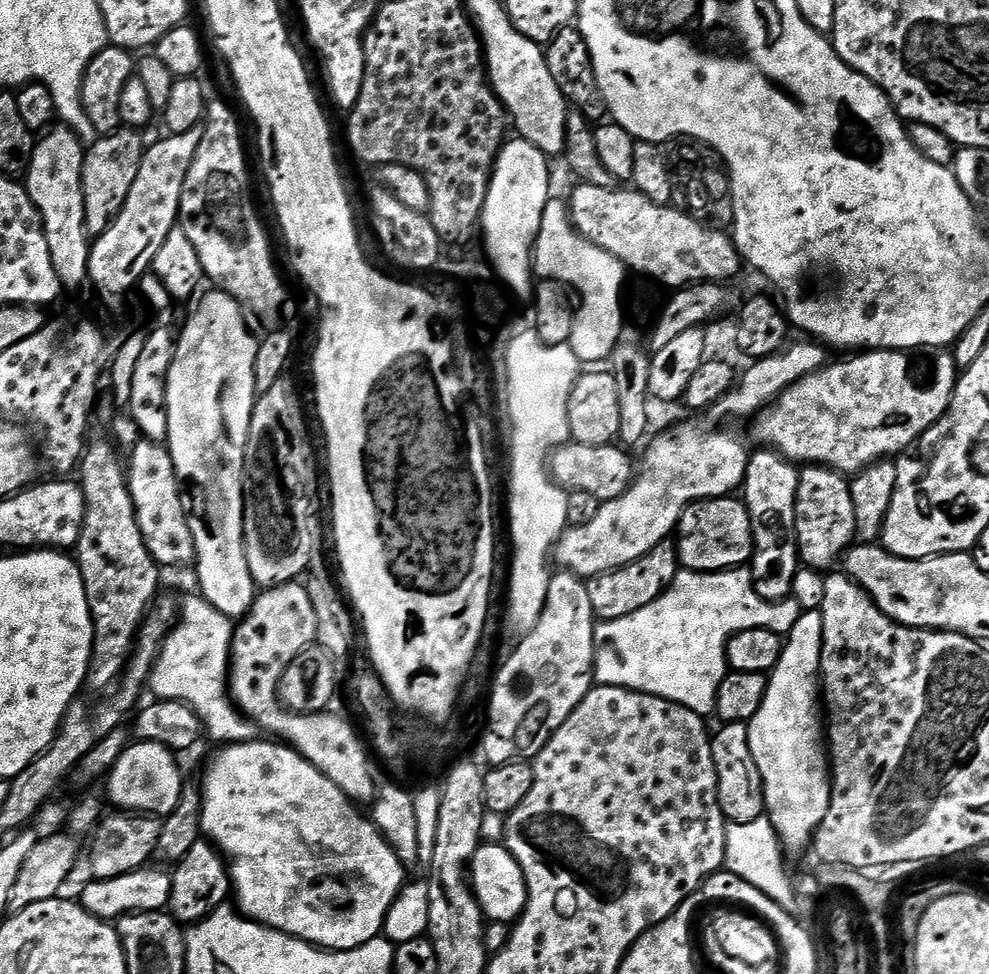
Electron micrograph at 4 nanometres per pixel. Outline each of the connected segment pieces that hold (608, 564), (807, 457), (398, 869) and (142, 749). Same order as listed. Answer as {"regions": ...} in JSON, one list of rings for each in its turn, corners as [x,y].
{"regions":[[[[688,420],[685,424],[680,424],[677,428],[672,428],[669,432],[664,432],[661,436],[653,435],[650,443],[643,449],[644,457],[638,460],[638,475],[629,484],[627,490],[625,490],[618,498],[613,500],[605,500],[601,503],[600,509],[595,514],[594,518],[585,525],[578,525],[576,527],[567,527],[564,533],[560,535],[559,540],[554,545],[554,560],[556,560],[561,569],[566,572],[571,572],[573,576],[579,576],[581,578],[591,578],[593,576],[600,576],[604,572],[613,572],[616,568],[626,566],[630,562],[634,562],[638,558],[642,558],[642,554],[646,554],[650,550],[654,550],[658,545],[665,543],[675,533],[676,524],[680,520],[680,515],[698,500],[716,500],[720,496],[732,496],[733,493],[743,485],[744,475],[746,474],[746,466],[748,465],[748,458],[750,455],[749,449],[744,449],[744,444],[735,436],[732,432],[727,432],[724,428],[719,428],[712,420]]],[[[864,350],[853,355],[856,356],[853,360],[829,363],[791,384],[771,404],[755,413],[751,421],[752,436],[760,443],[757,445],[783,456],[785,460],[800,466],[833,468],[841,474],[855,474],[882,459],[899,457],[919,441],[923,432],[944,417],[947,408],[952,407],[958,367],[954,357],[944,355],[948,354],[937,355],[940,357],[932,368],[932,381],[925,388],[919,388],[912,381],[912,368],[904,357],[907,355],[900,350]]],[[[268,738],[248,740],[245,744],[230,744],[219,749],[216,760],[208,764],[204,772],[204,784],[200,789],[200,830],[201,833],[222,853],[227,863],[227,870],[231,877],[231,887],[234,889],[234,900],[239,911],[248,919],[264,924],[267,928],[276,928],[287,936],[294,936],[298,940],[305,940],[307,944],[314,944],[318,948],[333,952],[349,952],[375,936],[381,935],[381,928],[391,904],[398,898],[400,889],[406,884],[404,878],[405,865],[395,854],[395,850],[387,843],[379,829],[375,827],[367,815],[359,812],[357,805],[348,799],[348,795],[326,774],[322,774],[306,758],[302,758],[294,748],[289,748],[283,742],[273,742]]],[[[129,743],[106,777],[109,798],[116,803],[117,809],[125,812],[139,812],[157,818],[169,816],[174,806],[178,806],[182,787],[180,768],[176,765],[176,760],[172,751],[163,748],[161,744]]]]}

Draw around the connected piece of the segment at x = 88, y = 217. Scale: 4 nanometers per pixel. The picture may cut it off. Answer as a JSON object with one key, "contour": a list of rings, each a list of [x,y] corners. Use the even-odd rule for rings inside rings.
{"contour":[[[121,126],[109,136],[100,136],[87,145],[82,166],[82,198],[84,199],[84,225],[89,237],[101,236],[122,210],[126,202],[126,194],[130,194],[130,186],[134,186],[134,178],[138,178],[138,166],[142,166],[144,149],[140,132],[127,126]]]}

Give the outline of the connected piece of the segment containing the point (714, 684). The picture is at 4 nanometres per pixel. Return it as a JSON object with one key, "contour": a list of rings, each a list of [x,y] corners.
{"contour":[[[744,566],[730,568],[726,572],[677,571],[671,584],[665,587],[659,598],[650,602],[650,606],[642,606],[642,610],[634,610],[634,614],[626,618],[597,623],[592,662],[595,683],[666,698],[697,712],[699,716],[711,717],[716,711],[718,686],[730,671],[726,658],[726,646],[730,638],[742,630],[755,628],[768,628],[781,638],[787,637],[794,622],[798,622],[801,611],[802,605],[796,598],[763,600],[756,593],[751,571]]]}

